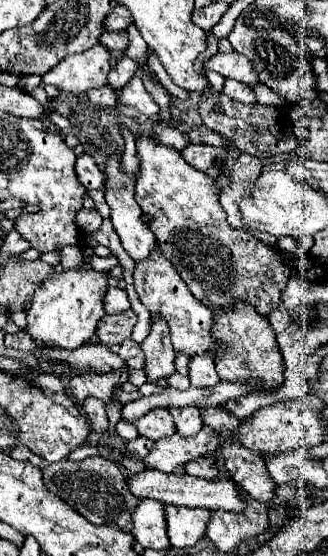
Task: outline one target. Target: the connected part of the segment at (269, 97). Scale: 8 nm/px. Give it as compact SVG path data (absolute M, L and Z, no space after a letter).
M258 83L258 87L252 87L256 97L258 97L258 103L262 105L276 105L276 107L282 107L286 101L282 97L278 97L274 91L270 91L266 85Z

